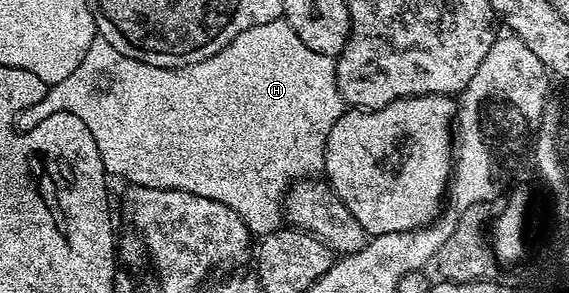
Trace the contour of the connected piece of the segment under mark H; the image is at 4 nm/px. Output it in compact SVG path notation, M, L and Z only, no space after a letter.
M281 19L262 23L242 31L222 51L210 55L210 59L202 59L198 63L183 65L177 69L166 67L154 67L142 63L138 59L130 59L130 55L122 55L122 51L114 51L110 43L102 36L97 37L90 43L86 55L82 55L82 63L74 67L74 72L66 75L62 83L50 85L45 88L44 98L34 106L36 121L46 119L55 113L69 113L78 115L86 127L90 127L90 135L94 135L94 143L98 143L98 155L102 155L105 174L113 178L121 177L128 181L129 186L141 185L142 187L154 187L155 189L177 189L178 191L190 191L194 195L202 195L206 199L218 199L218 203L226 203L246 223L248 232L257 238L264 237L267 233L281 228L282 225L282 202L285 193L292 188L297 181L312 179L324 168L324 152L326 151L326 139L330 135L330 127L345 112L344 100L340 97L338 83L336 82L336 62L326 55L318 55L318 51L310 51L302 39Z

